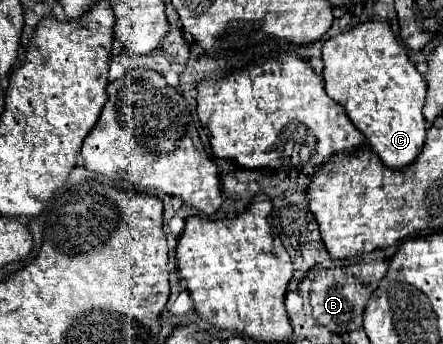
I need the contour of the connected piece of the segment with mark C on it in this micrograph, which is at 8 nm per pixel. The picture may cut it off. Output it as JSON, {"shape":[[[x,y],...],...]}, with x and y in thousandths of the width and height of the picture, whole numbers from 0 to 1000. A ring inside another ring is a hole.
{"shape":[[[828,61],[729,131],[729,235],[747,288],[779,311],[792,358],[824,392],[878,491],[914,497],[955,439],[964,358],[950,328],[964,241],[865,61]]]}

